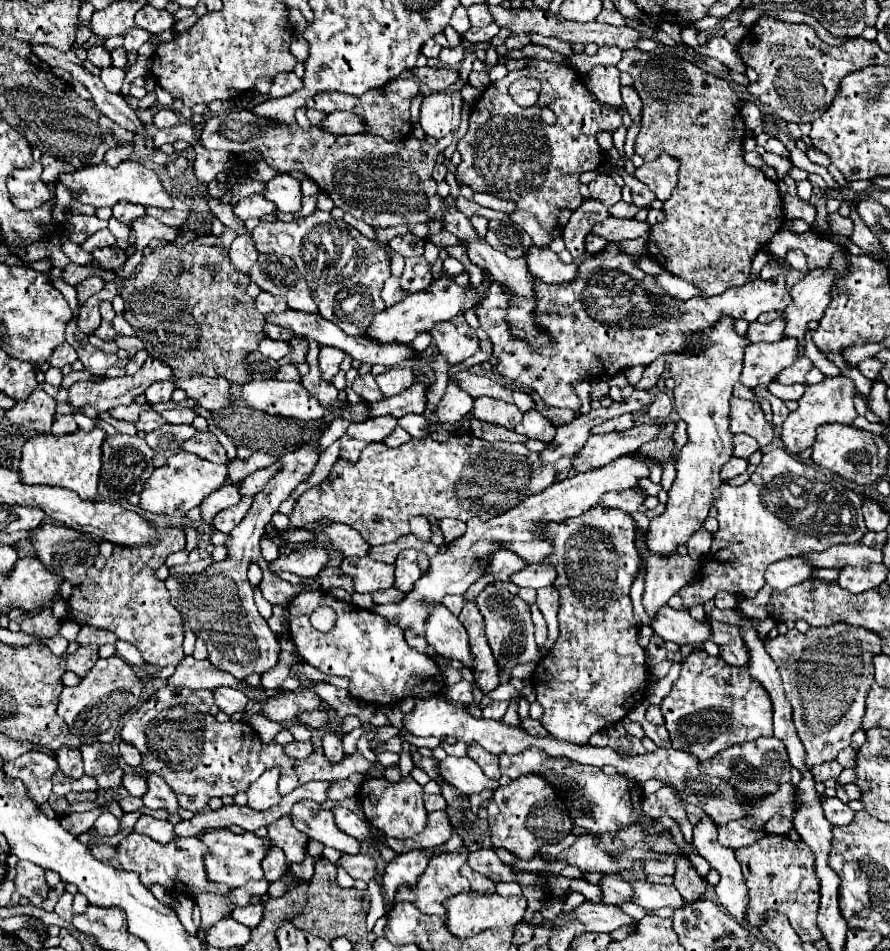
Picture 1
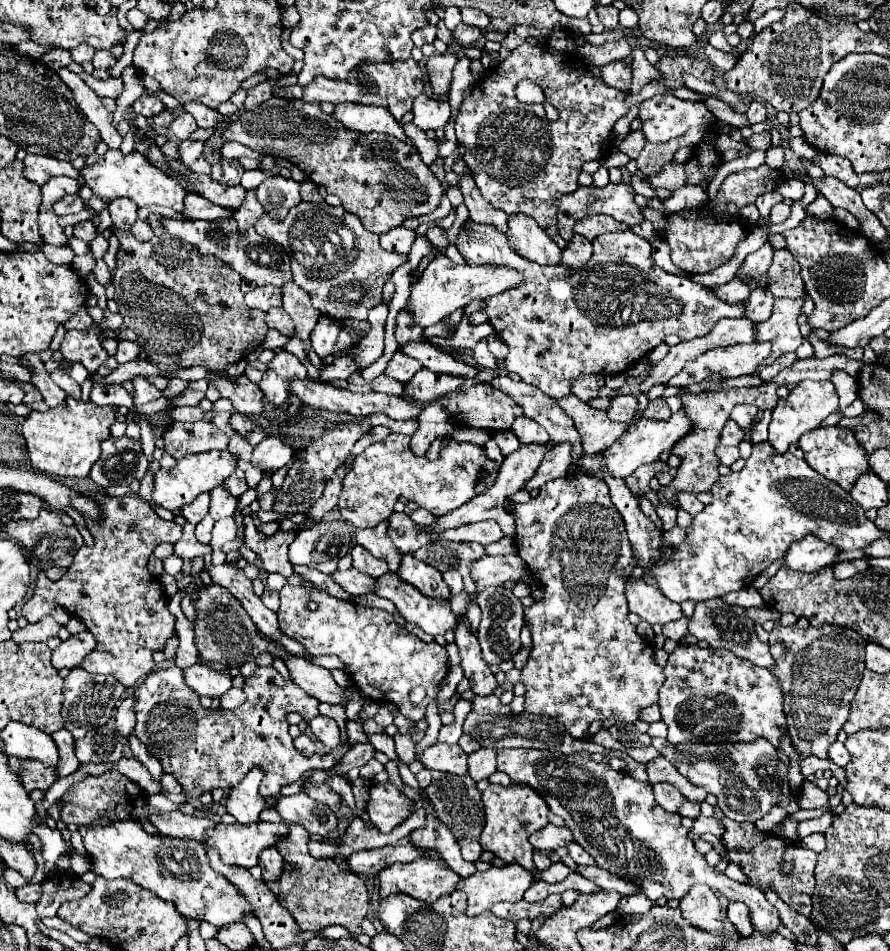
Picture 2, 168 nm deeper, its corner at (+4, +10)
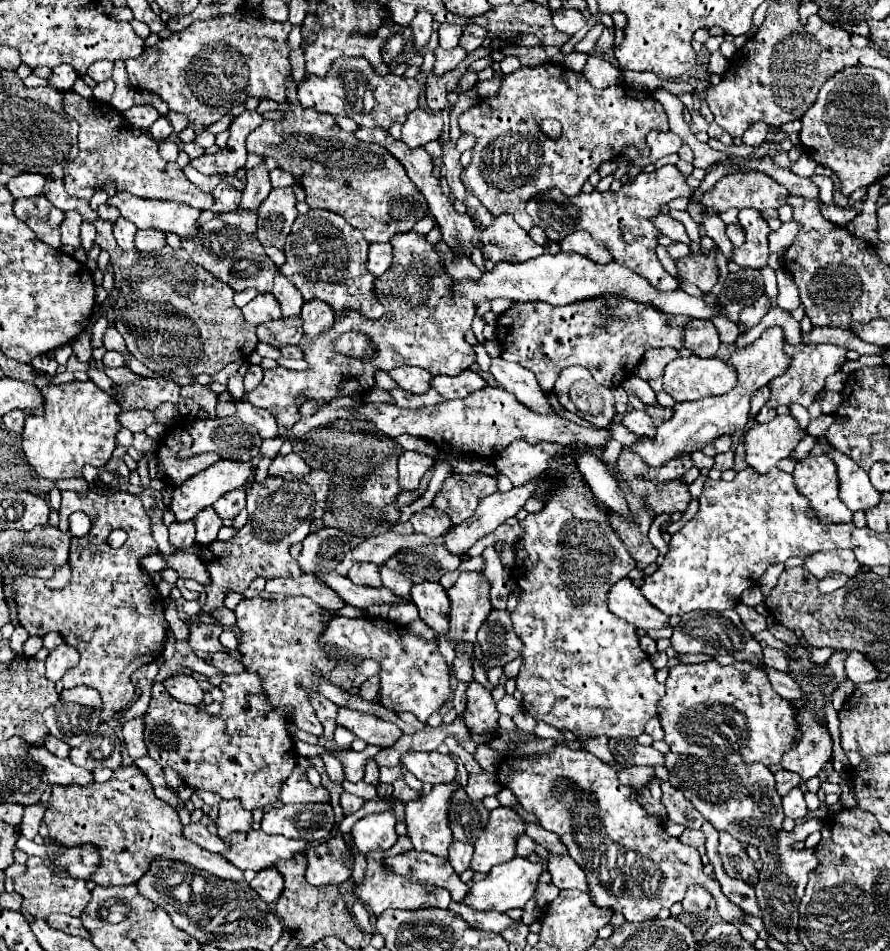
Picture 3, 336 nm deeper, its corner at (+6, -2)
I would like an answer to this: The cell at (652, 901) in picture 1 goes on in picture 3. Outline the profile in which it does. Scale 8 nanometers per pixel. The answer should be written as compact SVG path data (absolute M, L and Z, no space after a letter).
M550 853L546 857L546 861L548 861L548 871L552 875L552 883L558 889L588 891L588 881L584 877L584 871L568 853L564 853L564 855Z

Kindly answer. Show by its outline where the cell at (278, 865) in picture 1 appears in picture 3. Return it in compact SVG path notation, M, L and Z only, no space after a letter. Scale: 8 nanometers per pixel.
M264 869L264 871L256 873L256 877L252 879L250 885L266 903L274 903L284 889L284 881L282 881L278 869Z

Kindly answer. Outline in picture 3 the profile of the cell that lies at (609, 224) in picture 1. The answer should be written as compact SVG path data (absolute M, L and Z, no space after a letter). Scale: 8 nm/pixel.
M576 231L564 239L558 241L560 249L566 251L566 253L578 253L578 255L584 255L588 259L592 259L594 263L610 263L612 257L608 257L608 251L606 249L600 249L596 245L596 241L592 241L592 235L590 233L584 233L584 231Z

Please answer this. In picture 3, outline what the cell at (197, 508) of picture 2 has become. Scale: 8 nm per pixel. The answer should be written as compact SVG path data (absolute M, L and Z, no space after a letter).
M174 521L168 527L168 533L170 533L170 545L174 549L188 549L194 545L194 535L196 535L194 521L186 521L186 523Z

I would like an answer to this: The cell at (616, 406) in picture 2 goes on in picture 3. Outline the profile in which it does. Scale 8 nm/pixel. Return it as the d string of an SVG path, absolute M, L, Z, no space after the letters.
M628 411L624 415L624 421L622 421L624 427L628 427L632 433L636 433L638 437L646 437L646 439L652 439L654 433L656 433L656 425L652 421L652 417L646 413L646 411Z

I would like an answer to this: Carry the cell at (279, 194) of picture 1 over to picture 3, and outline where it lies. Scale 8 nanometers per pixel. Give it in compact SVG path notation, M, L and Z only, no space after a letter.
M292 187L272 189L270 195L260 205L258 213L260 213L258 231L254 237L262 245L272 245L276 249L284 249L290 227L292 227L294 219L298 217L294 189Z

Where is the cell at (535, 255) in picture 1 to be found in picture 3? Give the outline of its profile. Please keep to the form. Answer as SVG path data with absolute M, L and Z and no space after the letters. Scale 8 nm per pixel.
M512 215L494 217L492 225L484 227L480 233L480 243L484 259L490 259L492 263L522 263L544 255L544 247L536 245Z

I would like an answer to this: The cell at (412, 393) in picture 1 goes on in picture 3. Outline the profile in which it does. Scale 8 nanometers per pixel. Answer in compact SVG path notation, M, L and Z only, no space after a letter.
M464 369L460 375L456 377L448 377L448 375L440 375L432 379L432 387L444 397L444 399L456 399L456 397L468 397L470 393L486 387L486 381L470 371Z

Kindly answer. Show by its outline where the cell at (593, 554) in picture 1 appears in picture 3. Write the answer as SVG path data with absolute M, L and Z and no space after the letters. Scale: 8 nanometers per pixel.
M552 457L552 471L560 477L556 489L542 511L520 521L524 537L516 543L512 577L520 587L520 601L510 617L514 633L524 643L524 663L516 677L516 687L524 693L524 709L536 721L546 721L556 729L572 731L578 739L598 735L638 737L644 733L644 725L652 717L658 717L658 703L666 695L666 689L656 681L656 669L638 645L636 627L612 615L606 605L608 589L616 581L628 577L636 567L636 561L632 561L632 555L624 549L624 543L616 537L614 529L608 527L604 511L592 497L576 463L572 459Z

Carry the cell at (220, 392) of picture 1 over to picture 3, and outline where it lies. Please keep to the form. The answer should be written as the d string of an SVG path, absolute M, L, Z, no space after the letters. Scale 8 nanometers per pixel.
M240 401L236 403L238 409L238 417L246 423L246 425L254 425L258 429L258 435L262 439L274 439L280 437L280 429L276 425L276 419L272 417L272 413L268 413L266 409L256 409L252 405L248 405L248 401Z

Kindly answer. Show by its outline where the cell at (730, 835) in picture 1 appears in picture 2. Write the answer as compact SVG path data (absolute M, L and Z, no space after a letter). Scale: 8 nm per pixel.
M700 815L700 817L694 821L694 827L692 827L692 831L694 831L696 835L700 835L700 833L712 833L714 837L722 839L722 835L724 835L724 823L722 823L720 819L714 819L714 817L704 817L704 815Z

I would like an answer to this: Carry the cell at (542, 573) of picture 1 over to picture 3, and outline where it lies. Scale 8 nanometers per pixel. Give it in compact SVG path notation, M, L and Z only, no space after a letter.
M466 571L458 577L458 581L446 591L452 611L450 611L450 631L448 637L456 645L460 639L472 641L475 645L477 660L484 660L484 655L476 642L476 633L484 619L484 603L488 603L488 581L484 573Z

